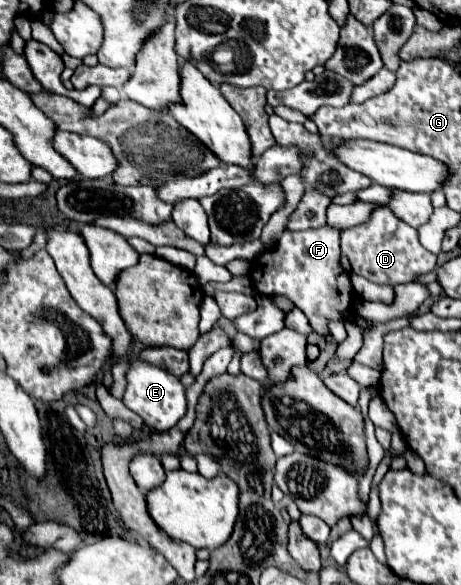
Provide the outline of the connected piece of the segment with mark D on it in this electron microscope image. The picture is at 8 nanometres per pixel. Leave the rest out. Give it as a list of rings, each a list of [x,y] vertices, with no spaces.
[[[377,208],[367,222],[345,228],[341,232],[341,252],[349,260],[355,274],[375,284],[389,286],[405,284],[417,274],[429,274],[437,264],[437,256],[421,246],[417,230],[397,220],[389,208]]]

